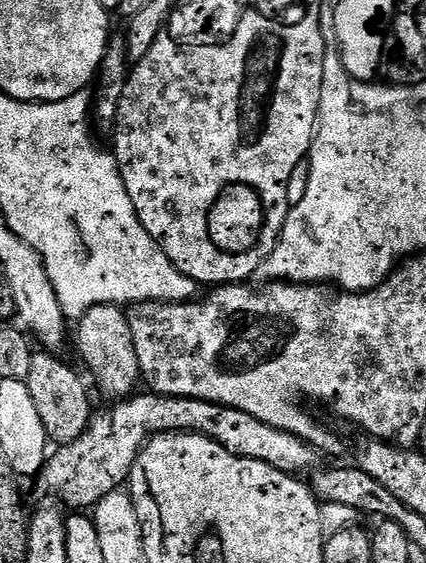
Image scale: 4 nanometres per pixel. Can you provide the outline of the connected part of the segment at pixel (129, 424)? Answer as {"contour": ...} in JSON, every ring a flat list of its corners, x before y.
{"contour":[[139,391,134,395,119,399,114,402,112,409,103,409,92,416,87,424,87,431,72,445,60,445,44,461,42,469,37,474,39,489,47,497,56,497,67,505,72,505,72,510,87,511,98,505,105,495,122,490,131,480,131,472,137,463,139,453,152,437,160,433,200,433,203,437,213,439,225,447,235,457,257,459,277,467,282,473,303,475,306,469,314,470,321,460,318,449,314,449,307,441,289,431,281,431,277,427,269,427,269,423,261,423,261,419,253,419,253,415,245,415,245,411,237,411,233,407,225,407,217,403,209,403,201,399,188,397,170,397,150,391]]}

